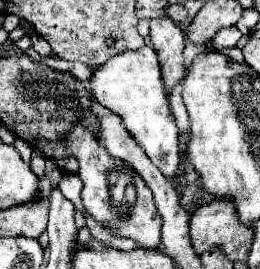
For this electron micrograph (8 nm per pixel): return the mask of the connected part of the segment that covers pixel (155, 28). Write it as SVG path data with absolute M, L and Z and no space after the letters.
M158 17L158 19L152 19L150 23L150 39L160 61L166 95L172 95L174 85L186 75L184 59L182 59L184 35L172 19Z

